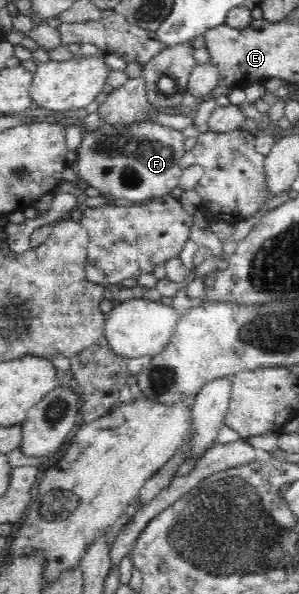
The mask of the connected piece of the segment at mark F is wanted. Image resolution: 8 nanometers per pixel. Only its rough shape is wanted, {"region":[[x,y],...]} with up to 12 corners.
{"region":[[147,119],[83,133],[73,167],[133,202],[178,187],[181,130]]}

